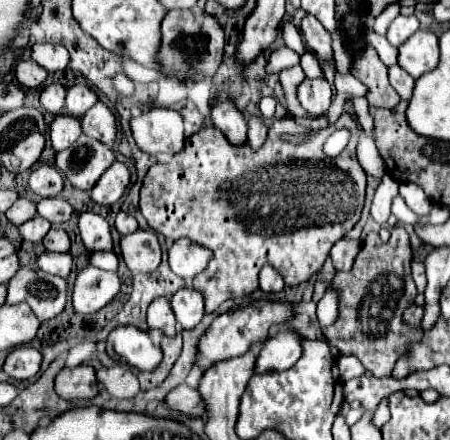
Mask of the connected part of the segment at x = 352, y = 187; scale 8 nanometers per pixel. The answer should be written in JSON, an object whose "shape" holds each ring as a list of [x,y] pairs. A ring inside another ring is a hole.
{"shape":[[[344,112],[337,119],[337,125],[319,129],[311,141],[301,145],[283,143],[279,139],[283,135],[283,129],[285,127],[271,125],[267,143],[261,149],[253,151],[249,145],[233,147],[217,127],[203,127],[201,131],[187,137],[185,149],[173,155],[169,163],[155,163],[145,175],[139,209],[149,227],[167,239],[187,237],[193,243],[209,247],[212,251],[207,268],[193,279],[193,285],[205,297],[207,313],[217,311],[219,305],[227,299],[245,297],[257,291],[257,277],[265,265],[277,269],[287,285],[299,285],[311,279],[323,267],[333,243],[345,237],[361,217],[365,201],[365,171],[359,167],[359,161],[355,157],[359,127],[353,123],[353,118]],[[335,127],[349,129],[351,141],[341,155],[327,157],[323,153],[323,143],[325,137],[335,131]]]}

